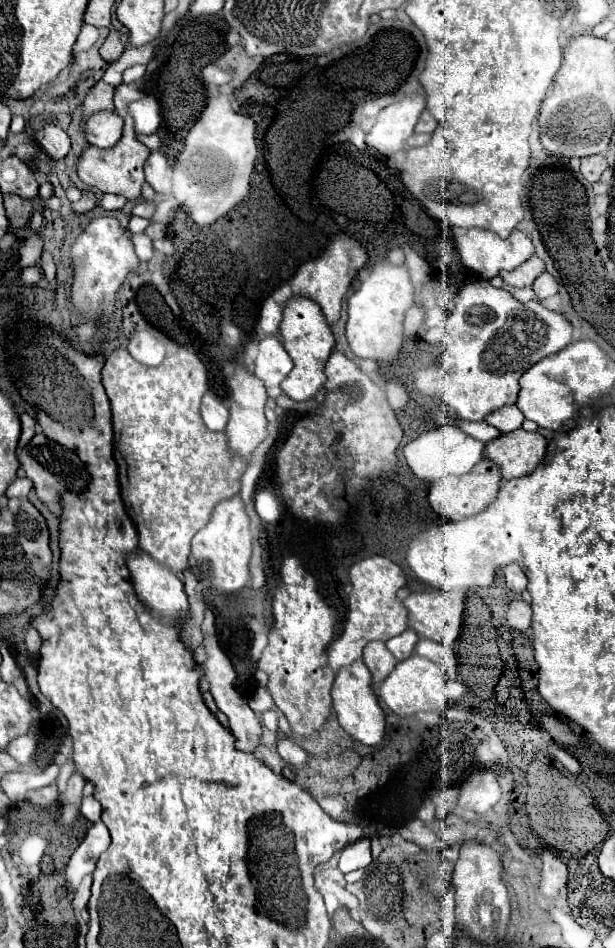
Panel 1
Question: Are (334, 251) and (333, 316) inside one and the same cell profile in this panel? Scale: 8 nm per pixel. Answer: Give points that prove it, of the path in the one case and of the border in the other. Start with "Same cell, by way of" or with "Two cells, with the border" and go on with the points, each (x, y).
Same cell, by way of (341, 283)

